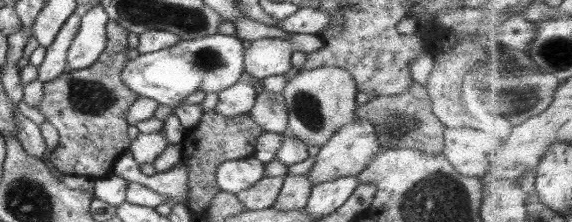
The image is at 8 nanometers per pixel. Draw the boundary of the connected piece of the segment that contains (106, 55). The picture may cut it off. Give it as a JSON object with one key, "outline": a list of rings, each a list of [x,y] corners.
{"outline":[[[109,20],[107,45],[93,65],[67,70],[43,85],[43,100],[37,109],[59,132],[59,145],[51,152],[50,162],[61,173],[87,176],[93,180],[105,177],[113,173],[115,160],[130,147],[125,114],[139,96],[121,81],[121,72],[128,61],[129,34],[117,21]]]}

